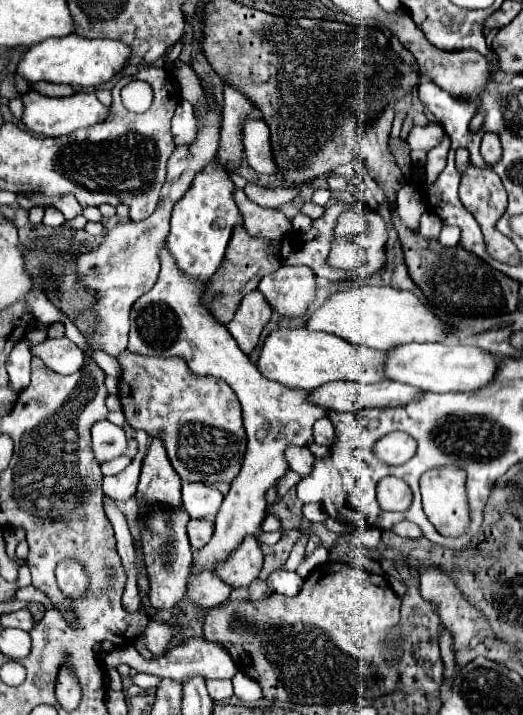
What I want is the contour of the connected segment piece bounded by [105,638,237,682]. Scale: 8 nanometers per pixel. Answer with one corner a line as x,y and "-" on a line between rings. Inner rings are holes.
189,638
185,644
175,646
173,650
169,650
163,656
157,656
153,660
145,660
135,646
119,646
113,652
109,652
105,656
105,664
107,666
119,666
119,664
127,664
131,666
135,672
141,674
153,674
159,678
173,678
177,682
185,682
185,678
191,678
193,674
199,674
203,678
227,678
231,680
237,674
237,666
233,666
231,658
225,654
225,650
221,650
221,646
213,646
213,642
203,642
203,638

